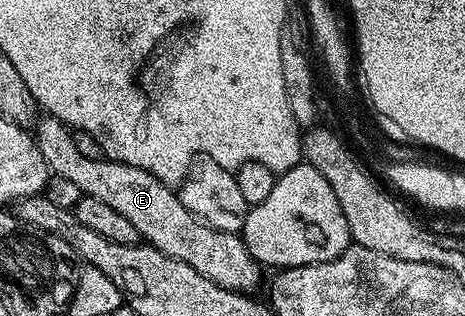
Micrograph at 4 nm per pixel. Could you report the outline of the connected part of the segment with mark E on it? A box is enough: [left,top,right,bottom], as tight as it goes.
[32,117,264,292]

